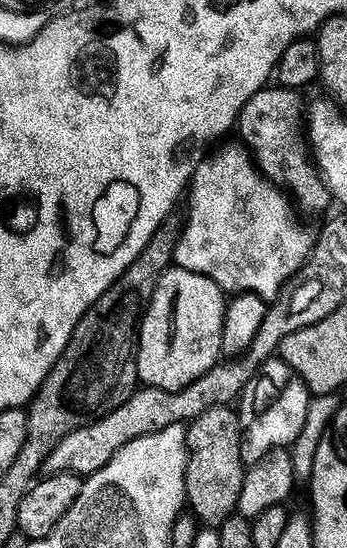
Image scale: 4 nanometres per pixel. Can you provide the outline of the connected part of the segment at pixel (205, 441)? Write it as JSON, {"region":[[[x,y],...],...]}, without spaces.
{"region":[[[231,406],[211,407],[191,420],[186,430],[186,507],[205,528],[219,529],[229,517],[237,514],[238,493],[242,493],[246,464],[240,452],[240,417]]]}

